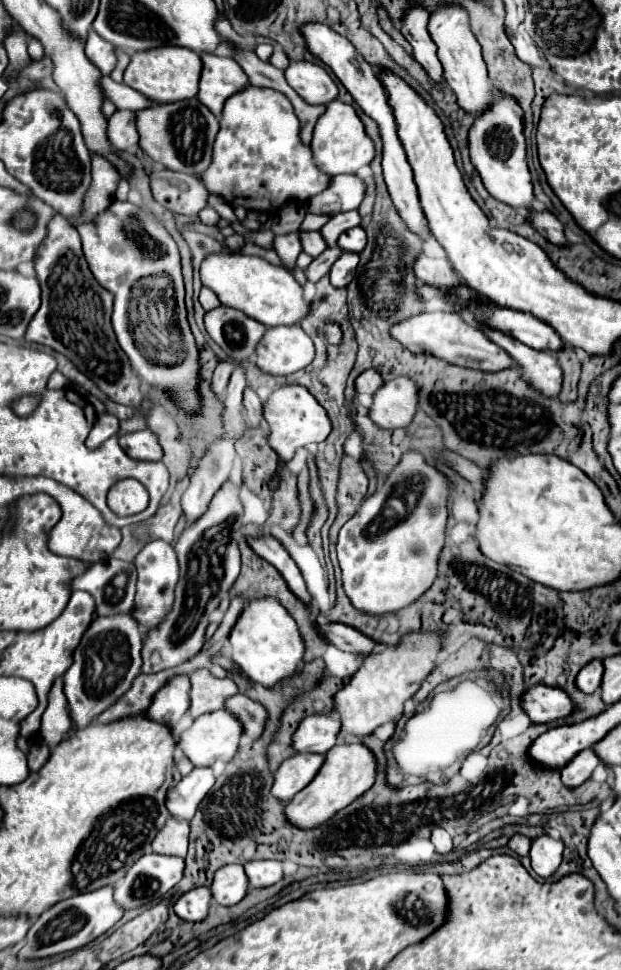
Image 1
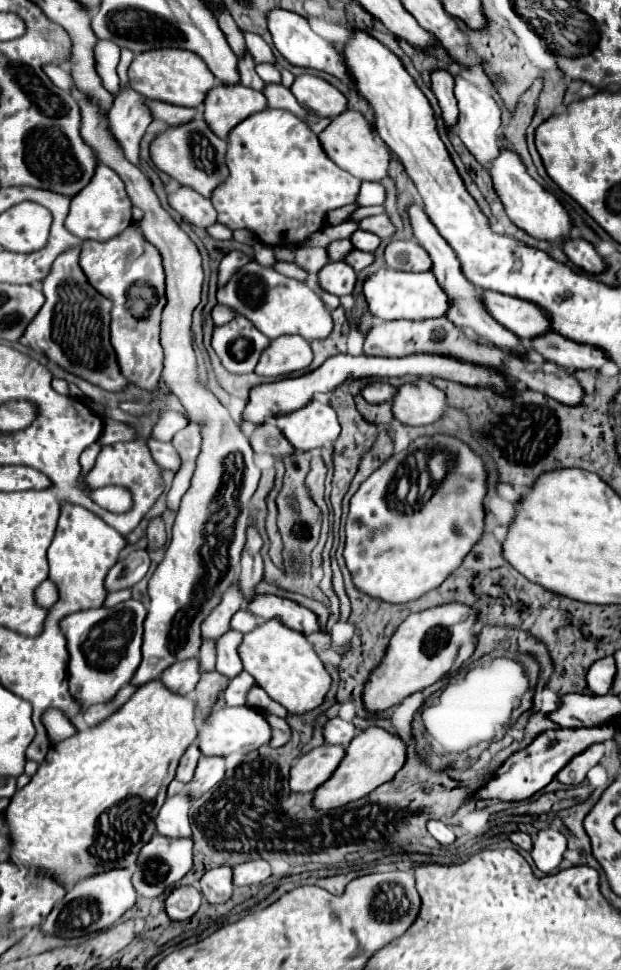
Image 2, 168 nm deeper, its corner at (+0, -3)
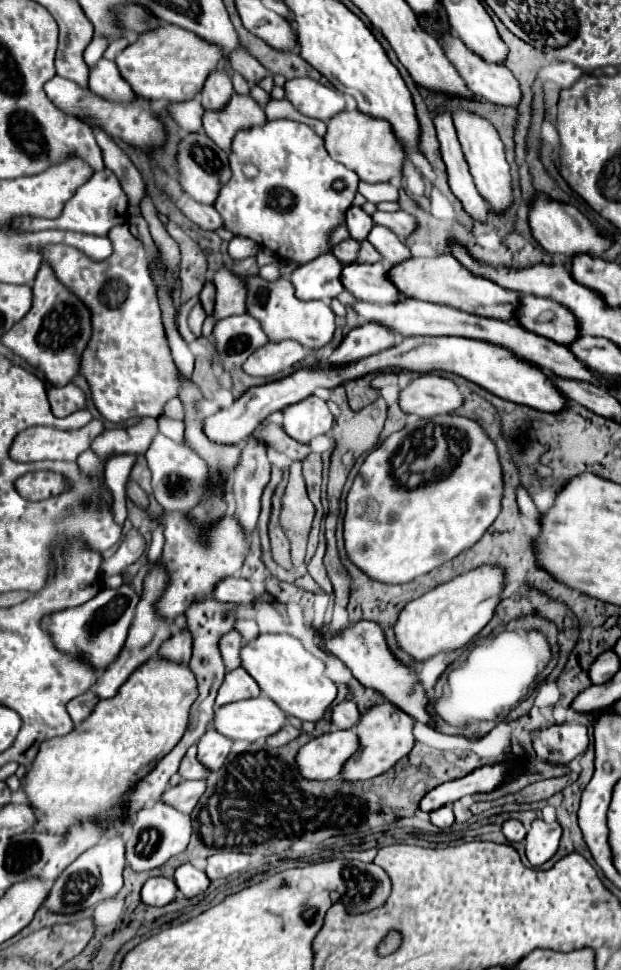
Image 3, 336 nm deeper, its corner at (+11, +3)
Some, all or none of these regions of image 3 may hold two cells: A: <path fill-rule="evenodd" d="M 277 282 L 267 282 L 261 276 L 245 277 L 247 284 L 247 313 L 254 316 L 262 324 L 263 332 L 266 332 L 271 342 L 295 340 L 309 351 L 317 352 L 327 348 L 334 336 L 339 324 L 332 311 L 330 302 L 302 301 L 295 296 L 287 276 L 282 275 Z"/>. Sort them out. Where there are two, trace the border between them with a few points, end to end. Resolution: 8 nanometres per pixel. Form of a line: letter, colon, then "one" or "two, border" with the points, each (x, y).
A: one

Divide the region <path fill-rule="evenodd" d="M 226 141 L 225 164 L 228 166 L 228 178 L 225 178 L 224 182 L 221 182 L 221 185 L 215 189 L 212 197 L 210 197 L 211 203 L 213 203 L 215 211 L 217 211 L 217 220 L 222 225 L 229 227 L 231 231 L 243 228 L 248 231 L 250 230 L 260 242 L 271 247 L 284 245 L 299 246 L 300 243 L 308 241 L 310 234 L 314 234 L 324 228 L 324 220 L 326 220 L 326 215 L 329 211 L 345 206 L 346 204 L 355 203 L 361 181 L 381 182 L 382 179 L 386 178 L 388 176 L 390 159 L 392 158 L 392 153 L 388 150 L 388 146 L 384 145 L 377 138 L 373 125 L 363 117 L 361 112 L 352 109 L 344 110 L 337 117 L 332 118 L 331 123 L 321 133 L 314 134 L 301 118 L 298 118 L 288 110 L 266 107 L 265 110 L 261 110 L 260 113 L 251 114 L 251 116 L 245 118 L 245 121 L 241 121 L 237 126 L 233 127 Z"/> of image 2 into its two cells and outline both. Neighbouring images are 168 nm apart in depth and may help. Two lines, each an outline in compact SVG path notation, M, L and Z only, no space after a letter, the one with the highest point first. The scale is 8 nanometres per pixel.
M266 107L229 132L225 164L228 178L212 193L217 220L231 231L250 230L267 246L299 246L324 228L329 211L353 204L360 178L338 168L321 149L318 134L284 109Z
M346 109L331 119L325 129L318 134L321 149L338 168L349 172L362 181L381 182L388 176L392 153L377 135L373 125L358 110Z

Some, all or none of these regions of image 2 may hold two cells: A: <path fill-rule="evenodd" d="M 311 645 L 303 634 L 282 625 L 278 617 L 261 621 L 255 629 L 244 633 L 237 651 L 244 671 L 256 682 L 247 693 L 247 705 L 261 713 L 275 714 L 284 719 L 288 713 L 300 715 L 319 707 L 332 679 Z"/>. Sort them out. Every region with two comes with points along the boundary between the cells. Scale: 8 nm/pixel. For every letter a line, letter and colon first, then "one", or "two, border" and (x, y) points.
A: two, border (256, 685), (278, 701), (287, 713)

